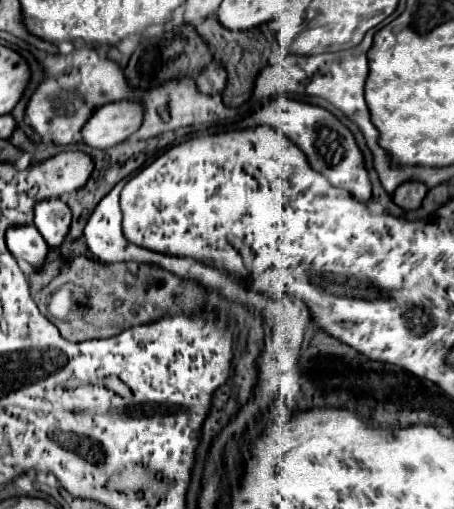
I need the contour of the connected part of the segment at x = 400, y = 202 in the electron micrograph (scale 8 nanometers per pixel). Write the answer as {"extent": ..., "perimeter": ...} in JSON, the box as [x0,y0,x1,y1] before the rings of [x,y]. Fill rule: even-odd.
{"extent":[393,182,427,210],"perimeter":[[[405,182],[393,192],[393,202],[405,210],[421,208],[421,202],[427,194],[427,188],[419,182]]]}

